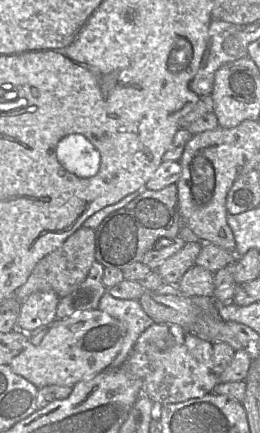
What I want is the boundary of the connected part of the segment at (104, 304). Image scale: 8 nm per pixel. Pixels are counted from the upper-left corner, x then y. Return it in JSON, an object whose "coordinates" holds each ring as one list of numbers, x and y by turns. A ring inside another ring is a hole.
{"coordinates":[[107,291,100,299,98,310,118,319,126,329,122,348,110,365,111,368,116,369,124,364,139,336,154,321,146,314,138,300,117,299]]}

